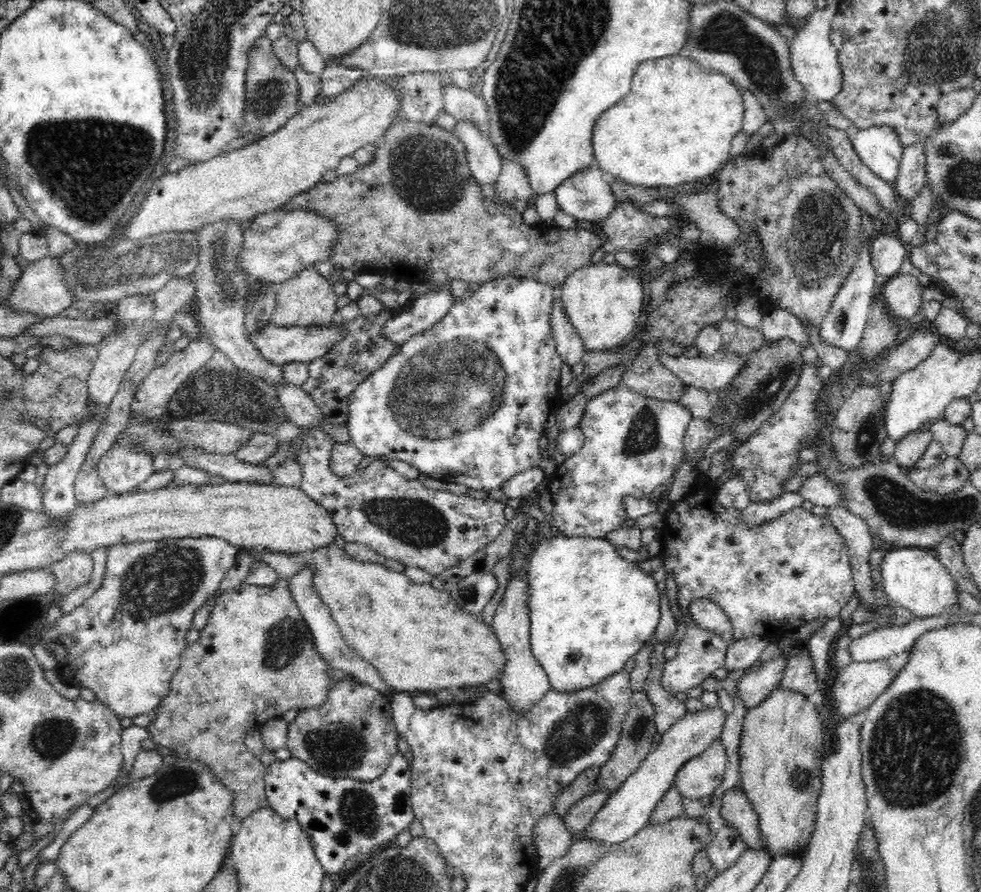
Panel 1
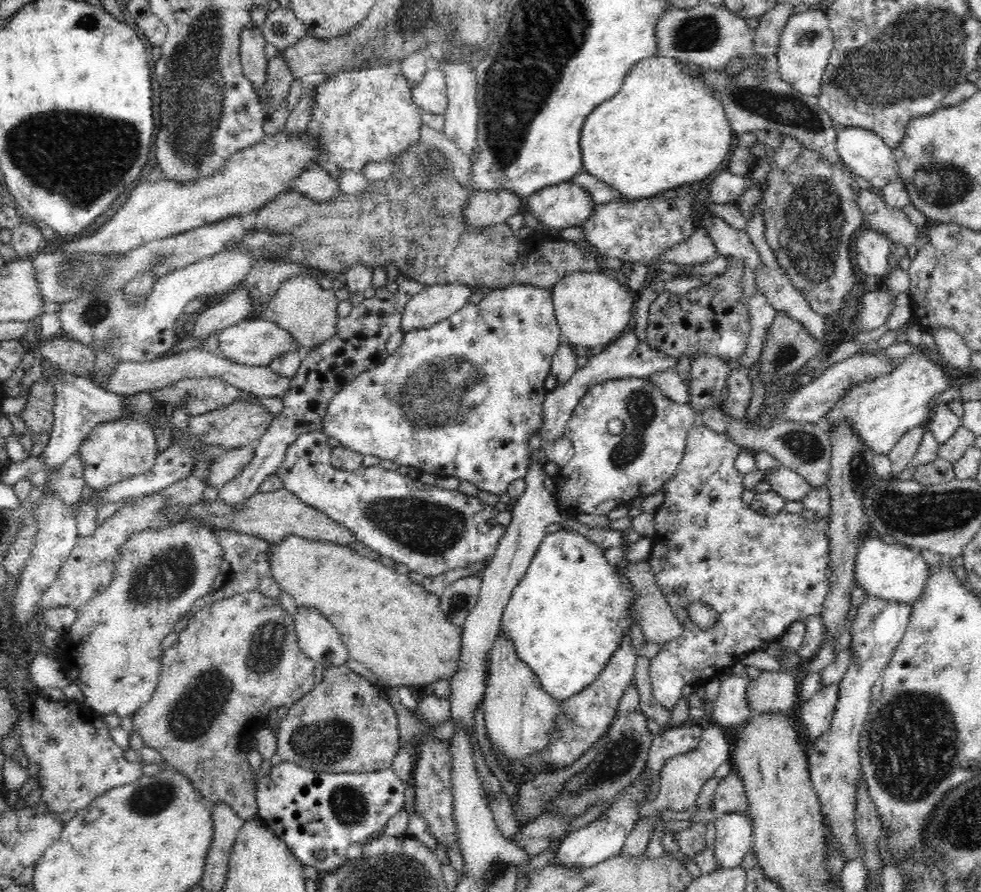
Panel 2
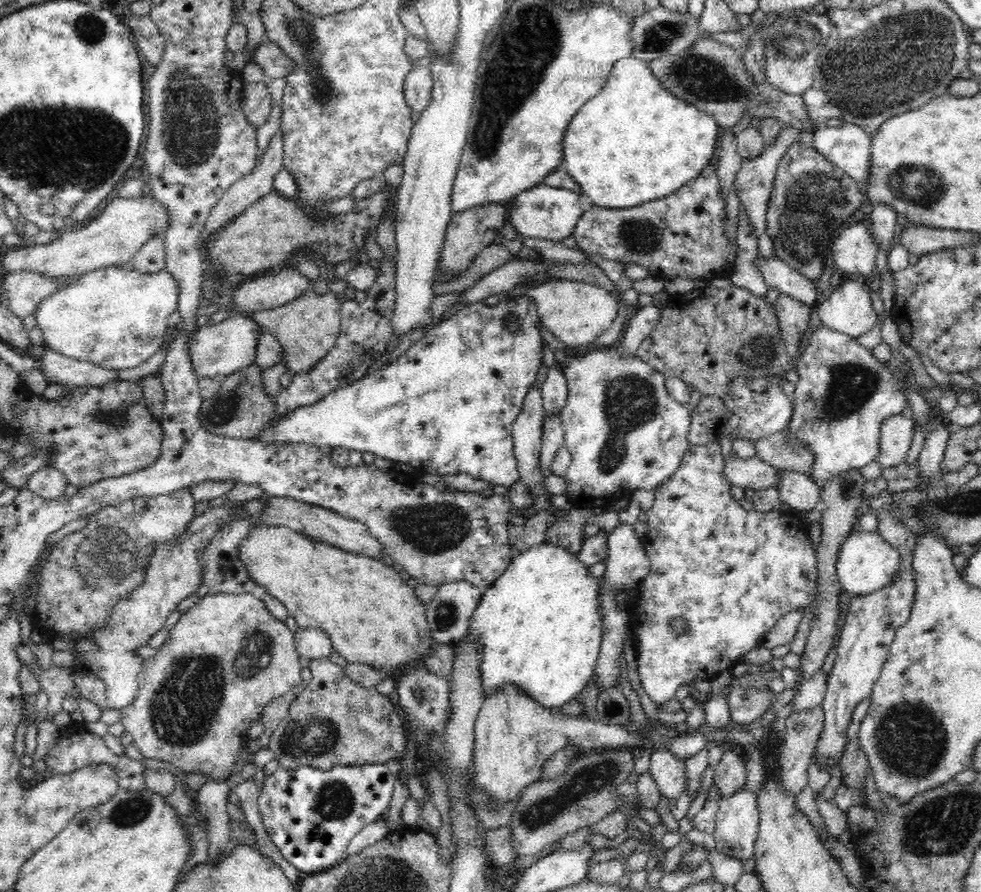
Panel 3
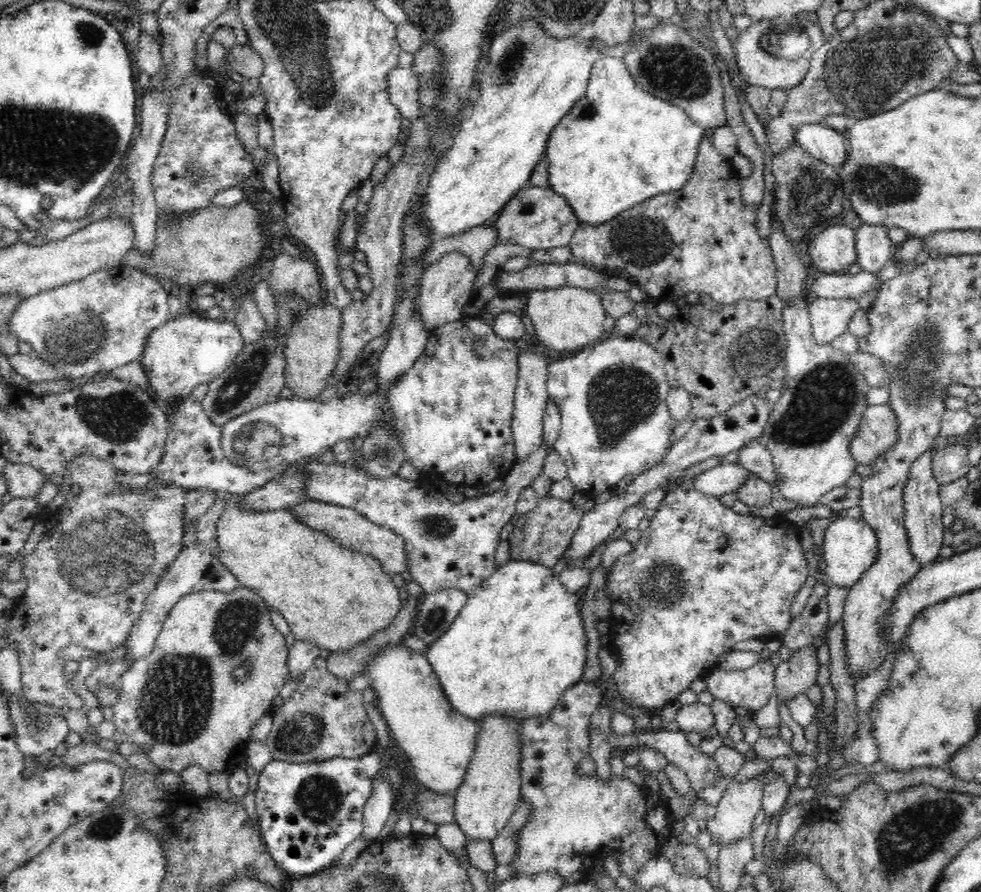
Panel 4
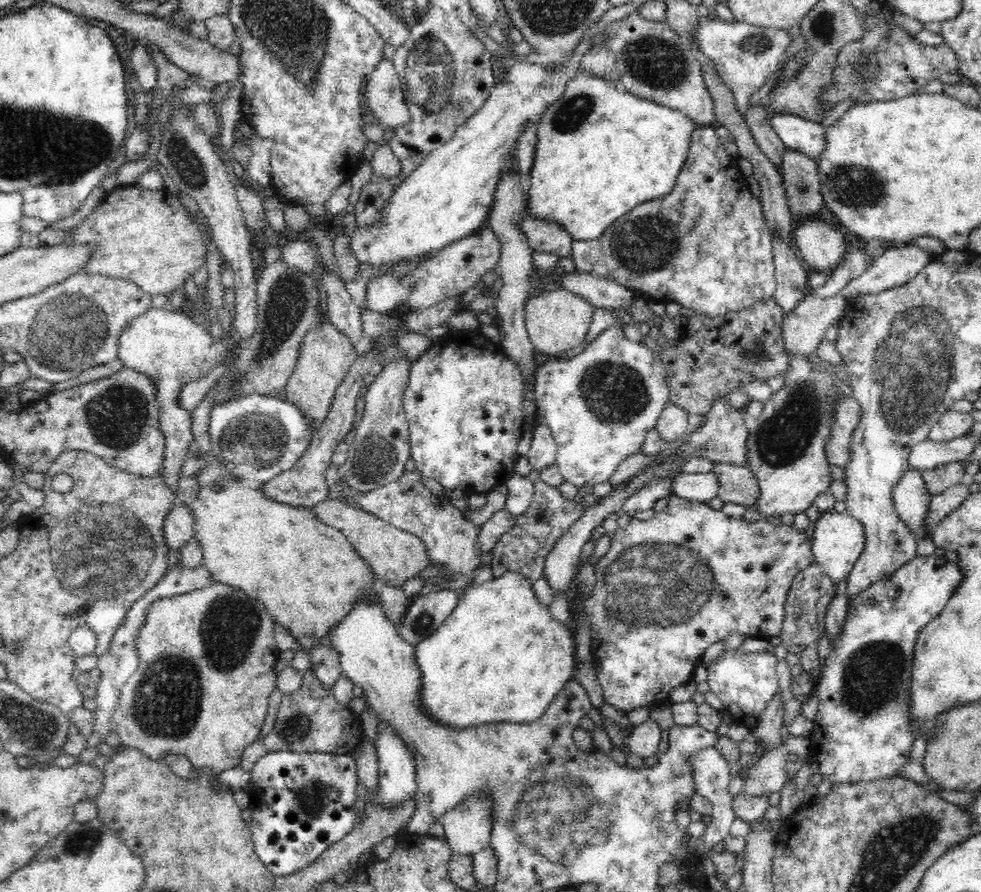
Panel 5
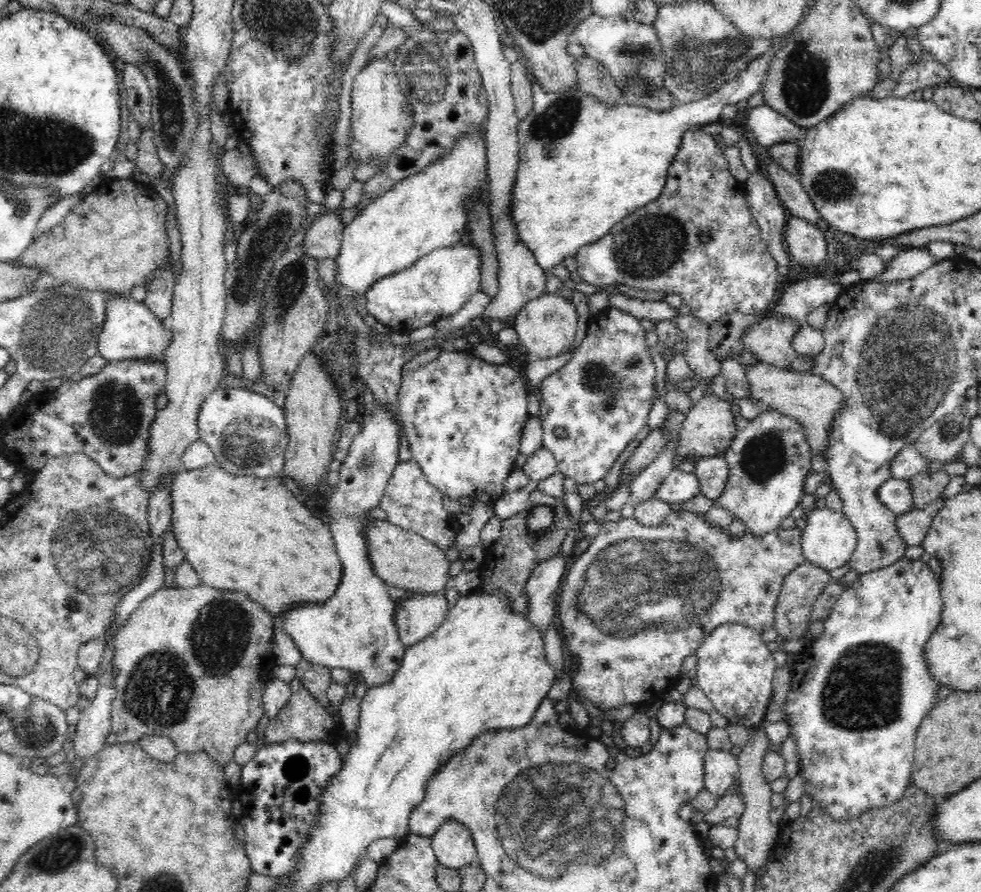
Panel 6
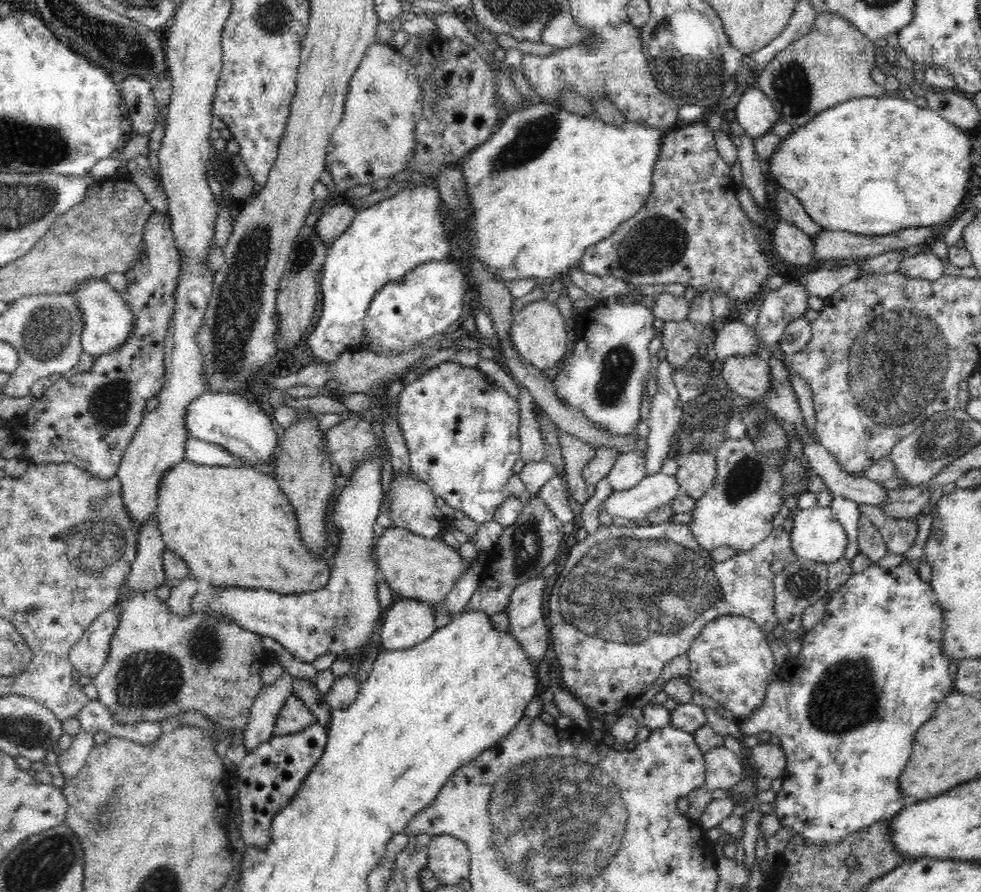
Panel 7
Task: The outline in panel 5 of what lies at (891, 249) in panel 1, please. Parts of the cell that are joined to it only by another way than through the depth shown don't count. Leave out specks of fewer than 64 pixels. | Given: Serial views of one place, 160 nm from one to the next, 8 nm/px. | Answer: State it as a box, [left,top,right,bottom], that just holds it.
[793,216,846,272]

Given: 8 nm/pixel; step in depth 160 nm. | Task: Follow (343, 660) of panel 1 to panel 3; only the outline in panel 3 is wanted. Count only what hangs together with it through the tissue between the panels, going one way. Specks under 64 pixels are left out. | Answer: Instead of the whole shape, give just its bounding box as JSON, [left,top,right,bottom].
[294,628,334,660]

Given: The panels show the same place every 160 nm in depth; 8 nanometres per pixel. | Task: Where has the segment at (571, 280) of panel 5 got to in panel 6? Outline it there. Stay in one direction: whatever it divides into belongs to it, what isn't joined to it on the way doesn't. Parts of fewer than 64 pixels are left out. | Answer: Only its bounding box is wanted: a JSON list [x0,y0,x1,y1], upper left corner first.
[610,293,679,321]

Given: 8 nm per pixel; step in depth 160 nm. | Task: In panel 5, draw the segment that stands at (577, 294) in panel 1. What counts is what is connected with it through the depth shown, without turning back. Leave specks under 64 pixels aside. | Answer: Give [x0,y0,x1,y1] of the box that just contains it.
[525,288,594,356]

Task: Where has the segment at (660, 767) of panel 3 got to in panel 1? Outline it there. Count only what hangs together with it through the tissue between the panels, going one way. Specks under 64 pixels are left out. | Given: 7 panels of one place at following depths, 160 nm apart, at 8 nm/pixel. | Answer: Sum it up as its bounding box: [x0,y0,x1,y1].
[675,738,726,799]

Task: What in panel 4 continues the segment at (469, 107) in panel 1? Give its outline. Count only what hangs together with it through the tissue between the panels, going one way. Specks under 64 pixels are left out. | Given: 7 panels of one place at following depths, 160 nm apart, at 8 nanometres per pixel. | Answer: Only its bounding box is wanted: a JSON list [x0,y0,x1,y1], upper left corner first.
[386,67,420,119]

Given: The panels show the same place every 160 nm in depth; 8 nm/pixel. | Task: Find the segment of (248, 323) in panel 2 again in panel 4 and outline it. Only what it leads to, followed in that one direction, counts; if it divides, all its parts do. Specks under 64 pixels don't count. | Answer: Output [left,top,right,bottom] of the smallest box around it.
[139,312,245,415]

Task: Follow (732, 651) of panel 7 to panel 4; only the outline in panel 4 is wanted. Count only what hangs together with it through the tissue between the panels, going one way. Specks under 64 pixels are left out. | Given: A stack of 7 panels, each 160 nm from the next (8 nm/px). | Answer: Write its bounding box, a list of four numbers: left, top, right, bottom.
[705,655,776,713]

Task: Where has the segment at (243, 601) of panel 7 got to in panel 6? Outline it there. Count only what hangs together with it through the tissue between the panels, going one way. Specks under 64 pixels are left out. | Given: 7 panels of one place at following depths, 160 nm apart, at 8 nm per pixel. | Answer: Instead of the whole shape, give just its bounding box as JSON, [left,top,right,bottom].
[272,402,406,688]

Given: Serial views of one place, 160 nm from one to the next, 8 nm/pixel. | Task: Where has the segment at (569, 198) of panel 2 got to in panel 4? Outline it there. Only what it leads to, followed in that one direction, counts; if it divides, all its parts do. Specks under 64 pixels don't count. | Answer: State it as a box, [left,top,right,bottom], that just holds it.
[491,186,580,250]

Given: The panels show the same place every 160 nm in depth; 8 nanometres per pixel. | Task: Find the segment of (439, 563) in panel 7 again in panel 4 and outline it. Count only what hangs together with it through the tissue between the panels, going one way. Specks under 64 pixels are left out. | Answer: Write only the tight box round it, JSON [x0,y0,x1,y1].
[288,500,408,577]

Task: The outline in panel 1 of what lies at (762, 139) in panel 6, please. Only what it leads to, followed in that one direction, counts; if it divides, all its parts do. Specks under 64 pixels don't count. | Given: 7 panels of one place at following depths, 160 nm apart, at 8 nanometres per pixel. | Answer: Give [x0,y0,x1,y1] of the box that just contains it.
[851,126,903,183]

